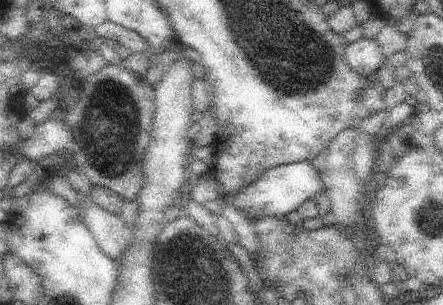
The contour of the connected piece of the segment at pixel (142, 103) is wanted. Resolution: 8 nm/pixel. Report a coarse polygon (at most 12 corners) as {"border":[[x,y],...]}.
{"border":[[122,58],[64,120],[93,186],[138,198],[155,85]]}

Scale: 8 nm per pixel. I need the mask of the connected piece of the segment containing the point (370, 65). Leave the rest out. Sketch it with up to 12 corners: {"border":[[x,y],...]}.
{"border":[[375,38],[345,50],[351,70],[373,78],[387,61]]}

